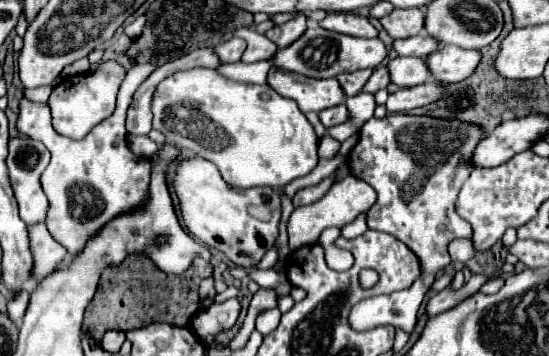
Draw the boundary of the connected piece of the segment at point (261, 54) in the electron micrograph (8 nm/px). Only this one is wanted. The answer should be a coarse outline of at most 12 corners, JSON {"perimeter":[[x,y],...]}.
{"perimeter":[[251,27],[233,35],[247,41],[241,57],[247,63],[269,61],[277,47]]}

